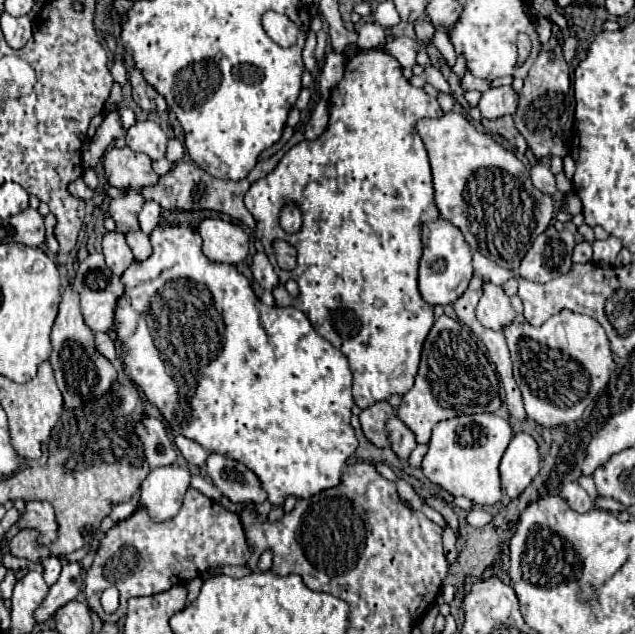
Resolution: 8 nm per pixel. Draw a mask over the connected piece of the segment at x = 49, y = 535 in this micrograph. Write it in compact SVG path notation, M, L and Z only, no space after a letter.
M28 502L26 512L20 518L20 528L36 528L40 532L38 536L40 544L52 542L58 530L52 506L48 502Z

